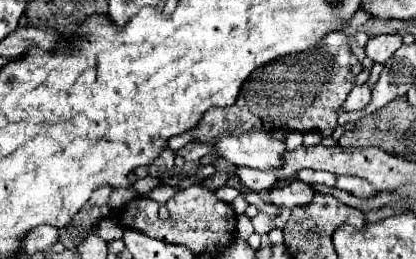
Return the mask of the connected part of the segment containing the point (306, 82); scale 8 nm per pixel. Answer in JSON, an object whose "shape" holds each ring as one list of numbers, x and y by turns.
{"shape":[[331,32,327,38,319,44,321,48,313,48,313,52,303,54,291,54,287,58,279,58,275,62,269,62,267,66,255,70,249,80,243,84,241,94,237,102,229,108,213,108,207,110,205,116,199,120,195,128,195,140,197,142,213,142,223,132,231,134,243,134,251,130,285,130,285,132,311,132,317,130,323,136,331,136,337,128,337,110,349,96,349,92,355,86,355,76,361,72,361,62,355,58,355,54,349,48,349,40,345,32]]}

